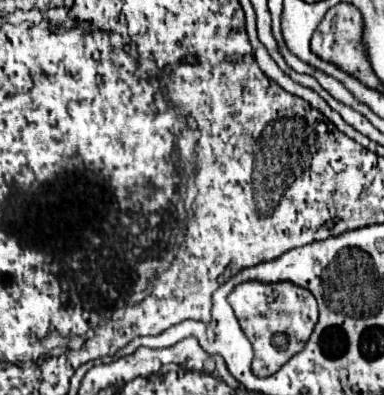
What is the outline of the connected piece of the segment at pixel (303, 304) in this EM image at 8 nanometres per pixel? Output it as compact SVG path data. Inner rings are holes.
M244 281L232 289L228 295L228 303L232 305L242 331L250 339L254 347L254 375L258 377L268 377L274 375L290 357L290 351L278 351L270 339L274 333L285 333L288 338L288 347L292 349L294 355L300 353L318 321L318 307L314 295L290 281L278 281L278 283L262 283L262 281ZM296 319L296 323L294 323ZM296 349L296 351L295 351Z

